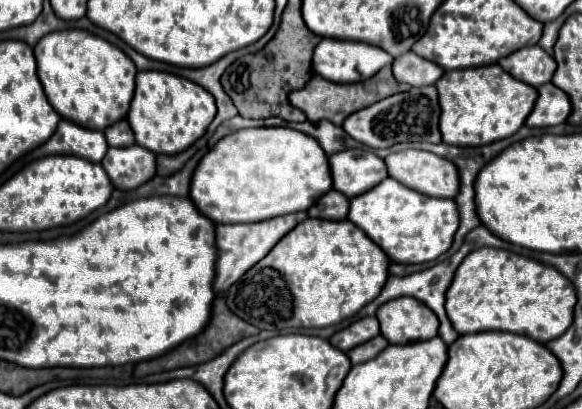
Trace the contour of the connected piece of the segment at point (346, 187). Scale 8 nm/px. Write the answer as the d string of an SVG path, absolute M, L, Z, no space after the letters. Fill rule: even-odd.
M350 148L330 156L334 188L348 198L368 192L388 176L386 162L370 150Z

